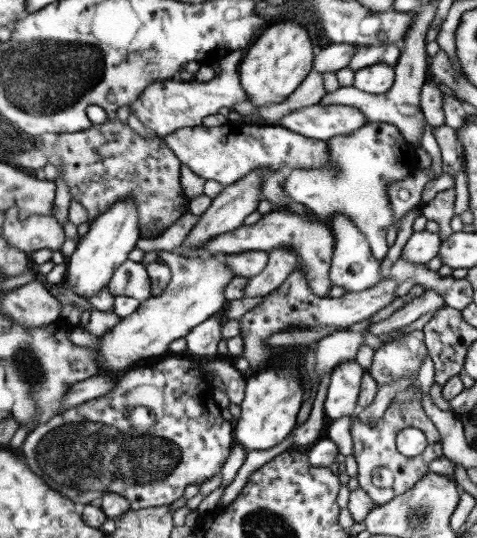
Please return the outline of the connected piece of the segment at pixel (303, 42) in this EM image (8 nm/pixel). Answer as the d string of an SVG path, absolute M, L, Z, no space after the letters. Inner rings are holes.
M275 20L260 37L243 53L239 63L240 78L248 93L248 101L257 108L266 108L286 102L296 92L296 88L304 77L310 72L312 64L312 40L308 38L304 26L296 22Z

